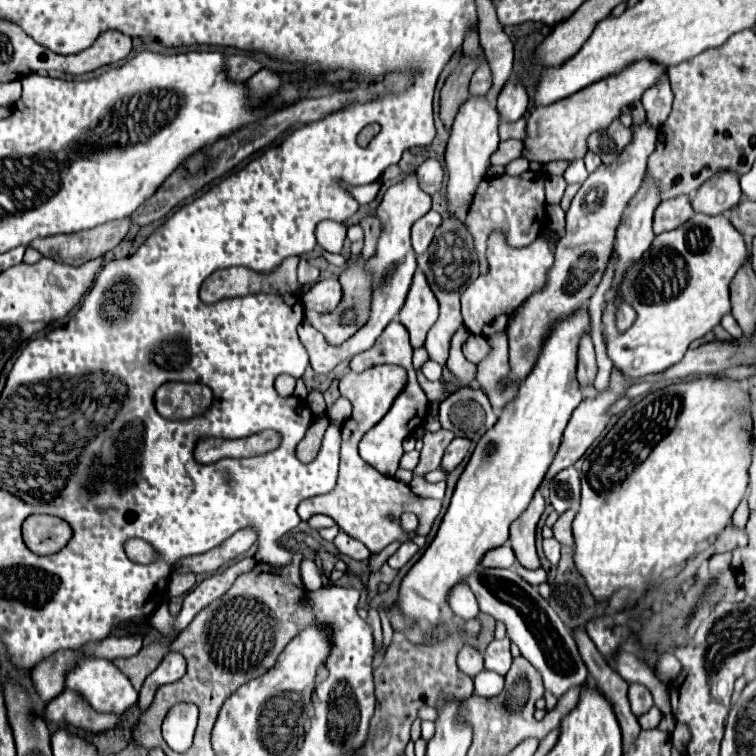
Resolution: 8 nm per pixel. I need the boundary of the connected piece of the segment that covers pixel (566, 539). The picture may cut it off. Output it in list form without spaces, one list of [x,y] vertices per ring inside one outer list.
[[[570,510],[570,512],[564,512],[558,522],[552,526],[554,530],[554,538],[562,544],[562,546],[572,546],[574,540],[572,540],[572,520],[574,520],[576,512]]]

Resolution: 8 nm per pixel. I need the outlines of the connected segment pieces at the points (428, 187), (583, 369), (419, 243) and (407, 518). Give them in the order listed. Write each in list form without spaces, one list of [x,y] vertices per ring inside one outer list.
[[[426,160],[418,170],[416,170],[416,178],[418,178],[418,184],[420,188],[426,192],[426,194],[434,194],[442,188],[442,178],[444,178],[444,170],[440,166],[440,162],[436,160]]]
[[[584,332],[584,336],[580,338],[580,346],[578,346],[578,382],[582,386],[592,384],[596,378],[596,358],[594,358],[594,344],[592,344],[592,336],[590,332]]]
[[[430,210],[426,216],[422,216],[420,220],[414,222],[412,226],[412,246],[416,254],[424,254],[434,238],[434,232],[438,230],[438,226],[442,224],[442,216],[434,210]]]
[[[406,512],[406,514],[400,518],[400,526],[402,526],[402,530],[404,530],[406,534],[414,534],[414,532],[418,530],[418,518],[416,518],[414,514]]]

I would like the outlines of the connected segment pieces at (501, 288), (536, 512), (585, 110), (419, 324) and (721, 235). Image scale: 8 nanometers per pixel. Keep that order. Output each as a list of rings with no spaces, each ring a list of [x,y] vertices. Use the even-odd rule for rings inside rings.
[[[490,236],[490,272],[486,276],[476,278],[466,292],[462,294],[462,316],[464,326],[476,336],[494,336],[496,332],[506,330],[510,316],[514,310],[542,284],[546,282],[546,272],[554,262],[554,254],[546,244],[544,236],[534,240],[534,244],[526,248],[510,248],[502,236]]]
[[[536,492],[534,500],[530,502],[530,508],[510,528],[510,546],[516,554],[516,560],[528,570],[540,568],[540,560],[534,546],[534,534],[542,512],[544,512],[544,498],[540,496],[540,492]]]
[[[638,60],[626,66],[614,76],[606,76],[576,94],[562,98],[548,106],[536,106],[528,118],[528,138],[524,140],[524,158],[548,164],[552,160],[576,160],[584,158],[588,152],[588,136],[596,130],[608,128],[620,114],[624,106],[642,100],[642,94],[656,86],[668,68],[654,60]]]
[[[416,270],[406,304],[400,310],[400,322],[410,332],[412,348],[422,348],[428,330],[438,320],[438,300],[432,294],[424,274]]]
[[[694,214],[682,228],[656,236],[642,260],[626,272],[626,284],[622,284],[622,296],[638,312],[636,324],[618,336],[614,320],[606,312],[602,316],[606,348],[614,366],[632,378],[642,378],[680,362],[694,340],[712,332],[720,326],[722,316],[732,312],[730,284],[748,260],[750,252],[742,234],[724,216]]]

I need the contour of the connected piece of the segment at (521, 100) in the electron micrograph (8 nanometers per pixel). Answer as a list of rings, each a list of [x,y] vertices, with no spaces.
[[[508,80],[506,88],[498,94],[498,114],[504,122],[516,122],[526,114],[528,94],[524,86],[516,80]]]

